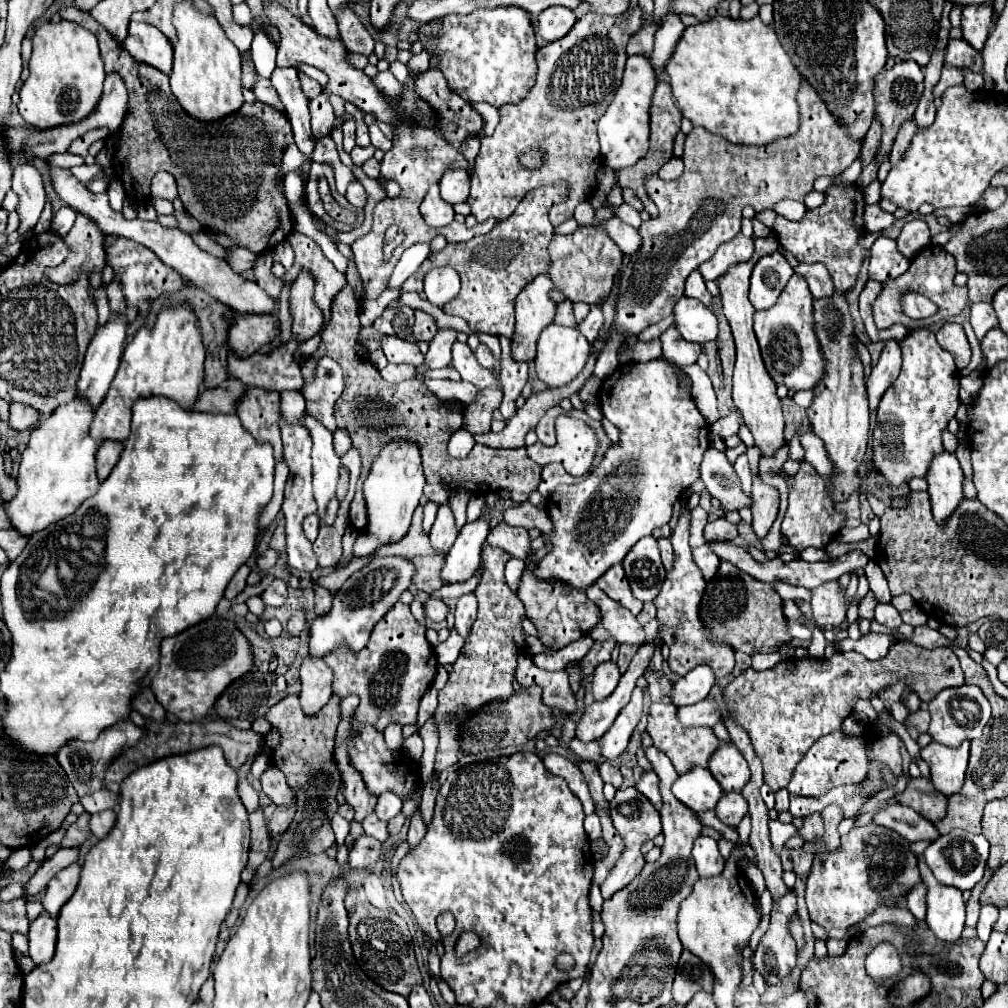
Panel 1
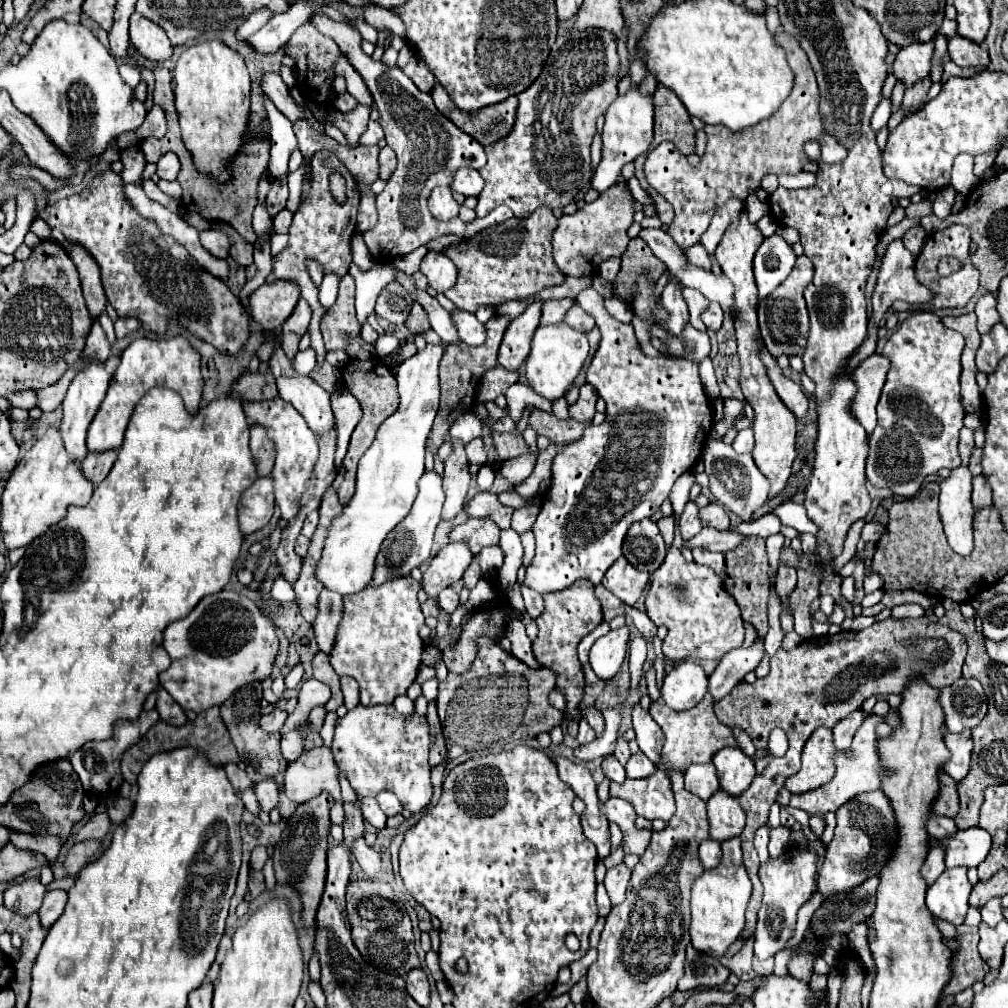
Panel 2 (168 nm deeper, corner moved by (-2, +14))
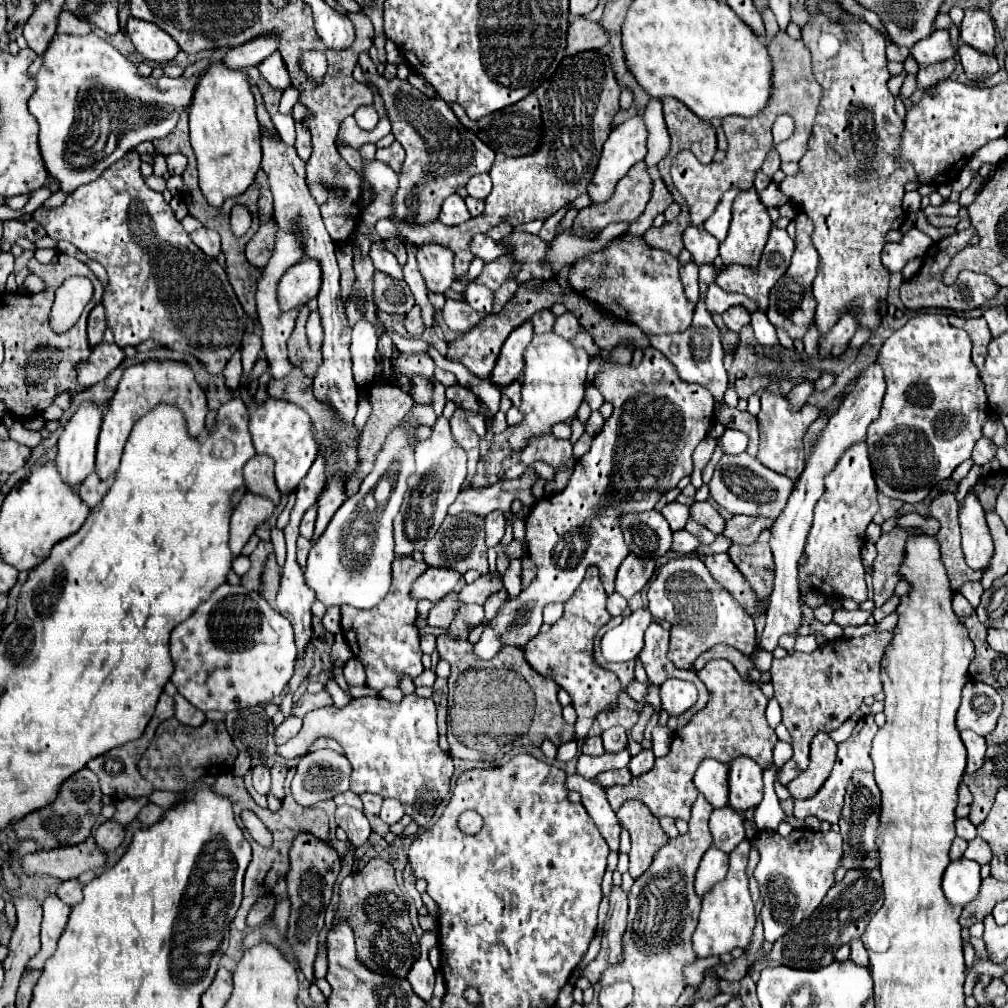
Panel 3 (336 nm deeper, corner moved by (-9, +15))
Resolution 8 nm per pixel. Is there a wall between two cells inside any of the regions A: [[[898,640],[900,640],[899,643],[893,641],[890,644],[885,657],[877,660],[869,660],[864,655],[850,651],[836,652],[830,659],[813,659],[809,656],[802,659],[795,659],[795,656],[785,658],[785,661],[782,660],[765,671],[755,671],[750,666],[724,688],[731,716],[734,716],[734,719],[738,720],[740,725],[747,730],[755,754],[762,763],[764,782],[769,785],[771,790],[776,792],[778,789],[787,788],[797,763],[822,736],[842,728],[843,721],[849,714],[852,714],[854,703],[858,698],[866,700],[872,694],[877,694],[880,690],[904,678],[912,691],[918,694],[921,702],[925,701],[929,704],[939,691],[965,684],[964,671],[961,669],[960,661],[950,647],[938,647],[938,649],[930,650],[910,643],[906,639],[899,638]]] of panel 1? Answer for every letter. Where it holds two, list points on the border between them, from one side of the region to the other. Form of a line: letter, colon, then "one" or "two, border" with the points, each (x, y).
A: one

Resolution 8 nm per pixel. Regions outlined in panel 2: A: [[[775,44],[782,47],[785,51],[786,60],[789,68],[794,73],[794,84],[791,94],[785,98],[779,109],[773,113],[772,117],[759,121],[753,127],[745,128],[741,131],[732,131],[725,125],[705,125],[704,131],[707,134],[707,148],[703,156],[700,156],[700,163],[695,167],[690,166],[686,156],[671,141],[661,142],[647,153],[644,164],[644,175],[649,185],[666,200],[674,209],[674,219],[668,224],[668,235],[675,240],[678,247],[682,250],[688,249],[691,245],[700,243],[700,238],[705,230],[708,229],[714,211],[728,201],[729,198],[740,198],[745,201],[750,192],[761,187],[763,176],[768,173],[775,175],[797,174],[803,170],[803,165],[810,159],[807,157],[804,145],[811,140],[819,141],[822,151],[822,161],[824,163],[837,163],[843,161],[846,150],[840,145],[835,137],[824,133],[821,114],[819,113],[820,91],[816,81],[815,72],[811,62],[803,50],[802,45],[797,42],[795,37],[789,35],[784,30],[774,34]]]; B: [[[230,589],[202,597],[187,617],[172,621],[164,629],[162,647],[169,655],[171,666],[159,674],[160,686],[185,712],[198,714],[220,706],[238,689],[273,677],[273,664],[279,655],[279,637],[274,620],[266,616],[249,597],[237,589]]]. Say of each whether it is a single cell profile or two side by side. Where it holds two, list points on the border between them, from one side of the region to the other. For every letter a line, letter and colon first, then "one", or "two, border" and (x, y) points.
A: one
B: one

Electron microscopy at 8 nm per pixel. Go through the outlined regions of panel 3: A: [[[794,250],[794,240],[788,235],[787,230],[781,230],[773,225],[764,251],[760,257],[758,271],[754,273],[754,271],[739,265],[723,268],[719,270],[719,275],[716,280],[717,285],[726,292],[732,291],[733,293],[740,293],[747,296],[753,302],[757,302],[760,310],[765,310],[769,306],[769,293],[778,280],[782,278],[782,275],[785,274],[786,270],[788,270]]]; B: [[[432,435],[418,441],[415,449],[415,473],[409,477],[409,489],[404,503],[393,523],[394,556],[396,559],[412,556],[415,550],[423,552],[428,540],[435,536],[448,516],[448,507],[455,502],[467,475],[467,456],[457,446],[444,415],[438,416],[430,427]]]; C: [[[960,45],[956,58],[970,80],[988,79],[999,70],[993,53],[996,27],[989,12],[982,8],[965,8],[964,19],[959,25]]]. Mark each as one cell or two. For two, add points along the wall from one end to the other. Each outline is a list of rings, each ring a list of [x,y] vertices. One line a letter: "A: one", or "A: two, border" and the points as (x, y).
A: one
B: one
C: two, border (960, 43), (971, 45), (986, 53), (992, 53)

